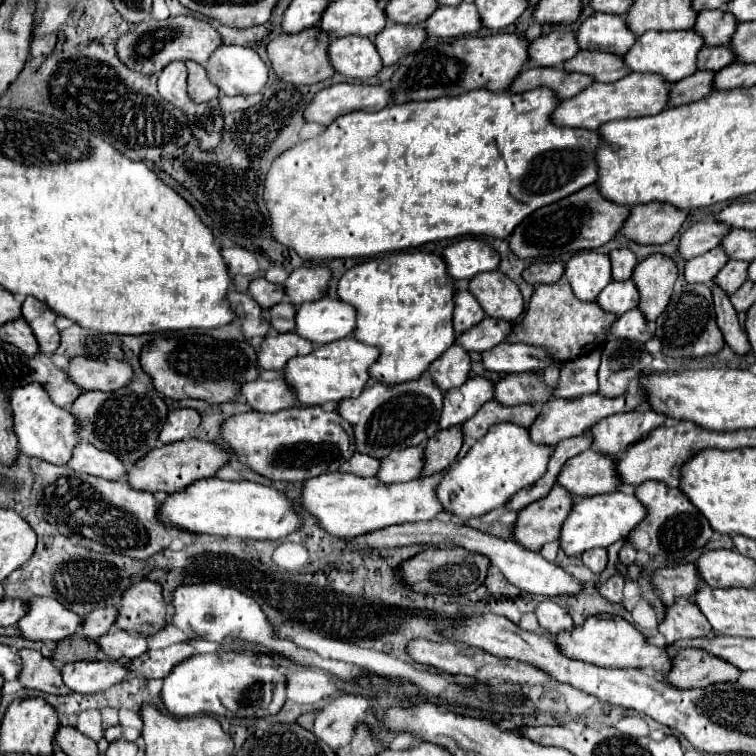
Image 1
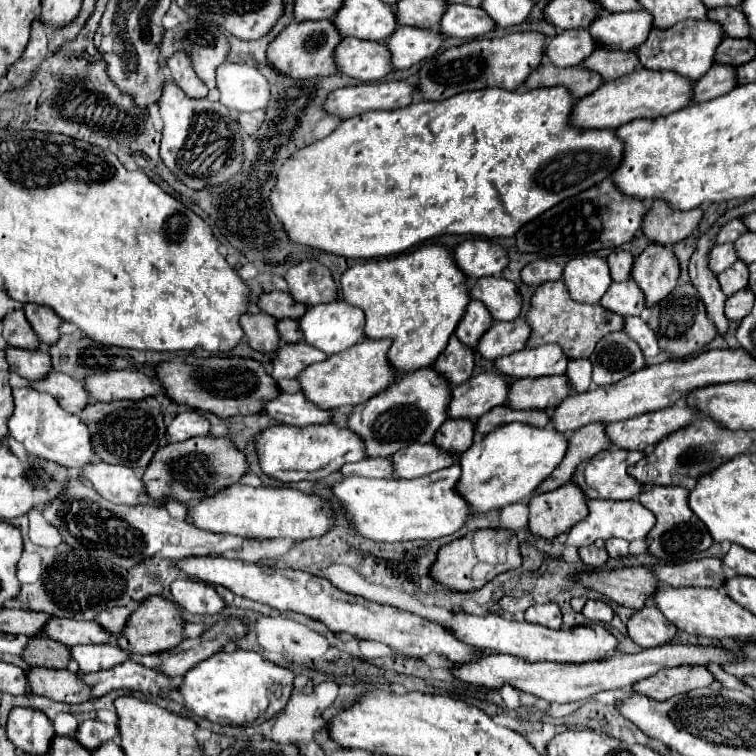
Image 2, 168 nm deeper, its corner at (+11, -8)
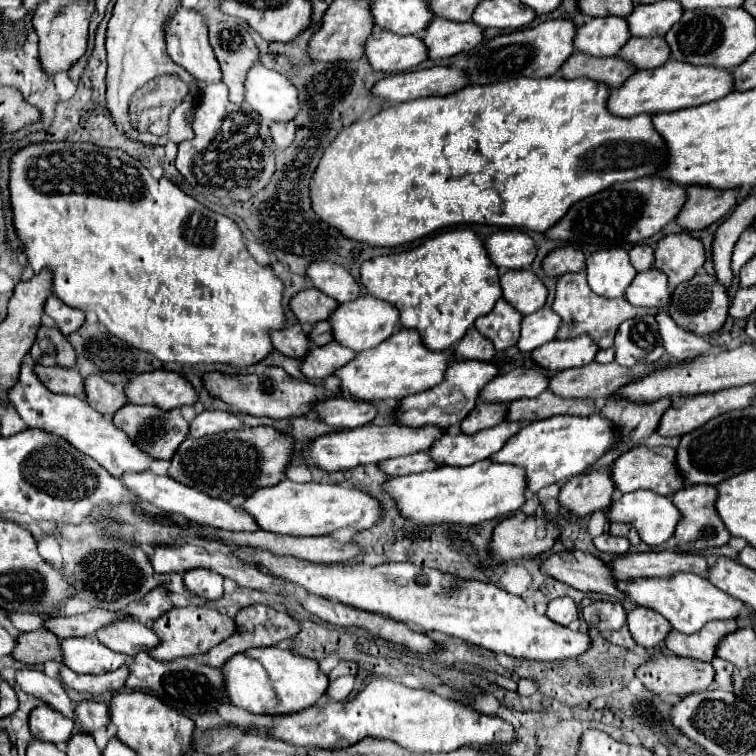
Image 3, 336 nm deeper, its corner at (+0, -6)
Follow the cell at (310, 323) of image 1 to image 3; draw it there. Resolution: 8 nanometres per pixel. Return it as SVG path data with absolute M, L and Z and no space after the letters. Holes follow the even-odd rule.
M364 295L354 301L338 305L336 311L332 311L328 321L332 325L332 335L336 343L352 351L366 351L366 349L376 347L378 343L382 343L384 339L388 339L394 333L394 329L398 327L398 311L394 305L386 301L380 301L372 295Z

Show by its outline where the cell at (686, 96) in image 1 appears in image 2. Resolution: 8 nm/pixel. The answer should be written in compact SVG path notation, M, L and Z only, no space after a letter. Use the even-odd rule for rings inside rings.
M713 65L693 87L693 103L709 101L721 97L737 87L737 67L733 65Z

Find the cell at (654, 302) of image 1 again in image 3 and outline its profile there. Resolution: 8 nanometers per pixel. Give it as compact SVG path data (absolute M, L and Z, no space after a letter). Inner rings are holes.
M688 233L662 237L654 251L654 267L666 273L670 287L692 279L704 265L704 259L702 243Z

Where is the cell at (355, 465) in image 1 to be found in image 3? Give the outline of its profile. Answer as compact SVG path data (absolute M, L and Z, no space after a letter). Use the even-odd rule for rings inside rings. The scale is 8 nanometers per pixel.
M422 451L416 455L404 455L404 457L394 457L378 463L378 469L386 475L408 475L408 473L422 473L436 469L438 465L432 463L432 459Z

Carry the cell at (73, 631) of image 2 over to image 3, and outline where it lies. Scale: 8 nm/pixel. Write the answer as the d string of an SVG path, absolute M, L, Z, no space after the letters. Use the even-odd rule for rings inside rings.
M122 619L112 623L112 627L102 627L96 631L96 639L100 639L112 651L126 653L128 657L158 645L156 633L142 623L136 623L134 619Z

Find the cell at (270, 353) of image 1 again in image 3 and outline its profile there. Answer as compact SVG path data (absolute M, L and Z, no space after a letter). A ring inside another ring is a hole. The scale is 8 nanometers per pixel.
M336 341L326 343L324 347L310 347L300 363L300 371L308 379L324 379L332 375L338 367L346 365L350 359L354 359L356 353L352 353L346 347L340 347Z

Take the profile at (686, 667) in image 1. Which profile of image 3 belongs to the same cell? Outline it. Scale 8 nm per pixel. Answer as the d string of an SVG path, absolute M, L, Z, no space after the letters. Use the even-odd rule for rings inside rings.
M660 655L638 667L636 677L654 693L672 693L682 697L686 693L708 689L714 681L714 667L698 659Z

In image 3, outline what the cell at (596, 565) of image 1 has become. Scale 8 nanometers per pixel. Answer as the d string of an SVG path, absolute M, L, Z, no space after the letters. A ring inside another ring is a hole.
M610 533L594 537L594 545L596 545L596 549L600 553L610 553L610 555L624 555L630 549L628 539L624 539L624 537L612 537Z

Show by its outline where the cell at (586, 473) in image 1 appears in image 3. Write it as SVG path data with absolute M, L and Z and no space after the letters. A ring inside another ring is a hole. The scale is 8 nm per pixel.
M634 447L626 453L622 453L614 463L612 463L612 481L614 487L620 489L622 493L630 493L630 491L638 491L638 489L648 489L648 491L656 491L660 495L672 495L674 491L682 489L684 481L676 471L676 449L672 447Z

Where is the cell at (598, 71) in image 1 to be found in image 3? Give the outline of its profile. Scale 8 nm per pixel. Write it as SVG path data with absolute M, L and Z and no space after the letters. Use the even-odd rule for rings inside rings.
M632 37L620 49L620 57L628 59L636 69L656 69L670 57L670 47L664 37Z

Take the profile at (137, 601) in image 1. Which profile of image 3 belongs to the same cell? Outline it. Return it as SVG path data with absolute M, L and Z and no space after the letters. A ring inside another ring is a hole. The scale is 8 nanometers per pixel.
M186 605L186 607L172 607L168 613L164 613L160 619L154 623L156 635L160 635L160 647L154 647L150 655L160 661L172 661L176 657L190 657L190 655L200 655L226 637L234 633L236 625L234 619L218 613L216 609L210 609L206 605Z

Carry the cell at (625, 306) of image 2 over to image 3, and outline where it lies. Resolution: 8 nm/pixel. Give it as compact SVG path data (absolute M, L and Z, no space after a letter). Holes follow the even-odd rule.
M656 269L638 273L628 285L626 299L636 307L664 307L670 299L668 281L664 273Z

